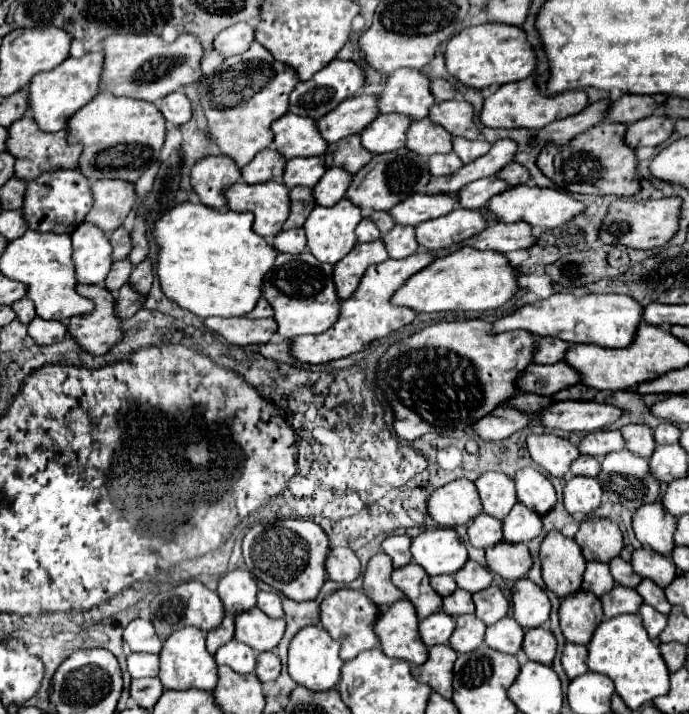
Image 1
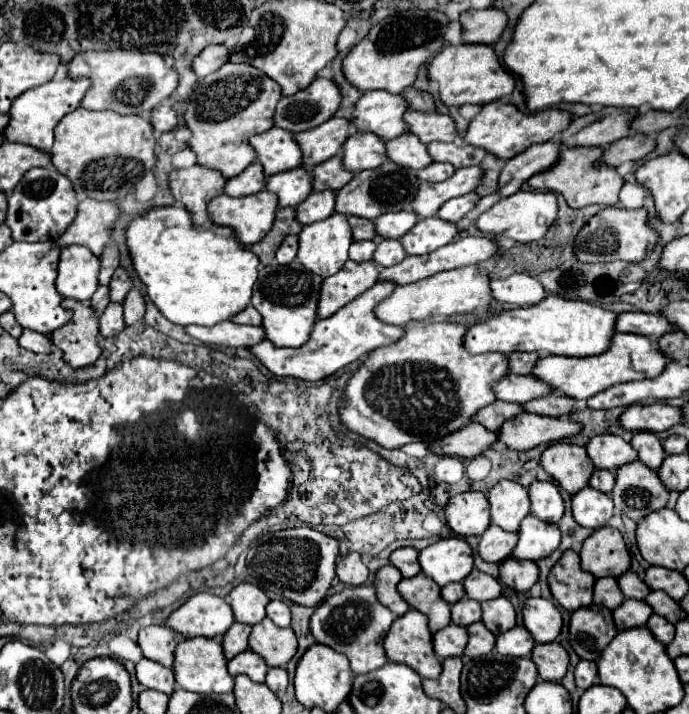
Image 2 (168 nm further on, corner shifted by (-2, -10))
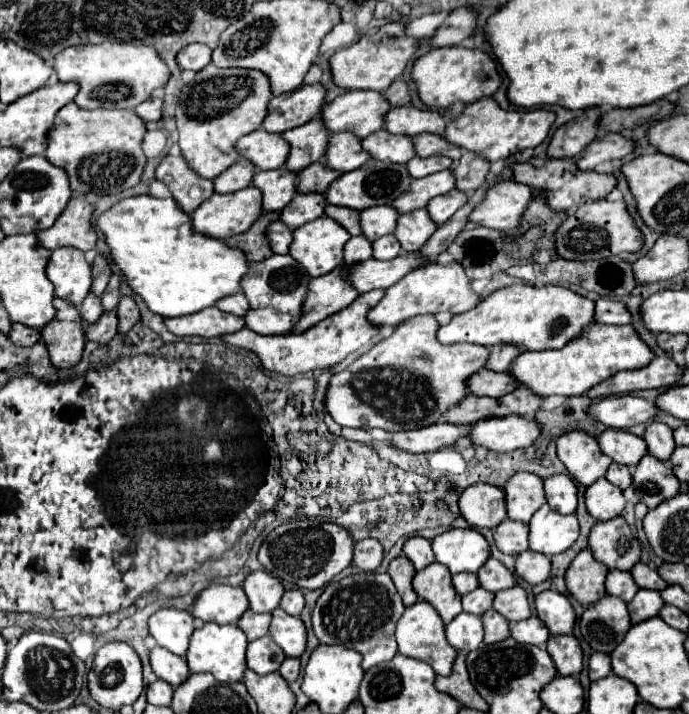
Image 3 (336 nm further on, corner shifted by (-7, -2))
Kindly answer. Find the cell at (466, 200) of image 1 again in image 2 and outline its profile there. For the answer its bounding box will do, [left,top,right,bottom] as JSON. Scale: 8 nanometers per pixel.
[438,193,480,223]

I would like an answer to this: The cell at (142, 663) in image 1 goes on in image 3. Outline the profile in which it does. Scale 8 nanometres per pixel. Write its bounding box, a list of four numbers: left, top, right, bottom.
[151,647,189,687]

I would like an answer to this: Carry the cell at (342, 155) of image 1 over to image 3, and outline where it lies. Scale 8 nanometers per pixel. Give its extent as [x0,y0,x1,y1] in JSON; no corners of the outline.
[297,163,339,193]

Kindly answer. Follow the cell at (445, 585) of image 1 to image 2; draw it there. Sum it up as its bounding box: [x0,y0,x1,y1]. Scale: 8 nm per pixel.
[442,583,464,605]

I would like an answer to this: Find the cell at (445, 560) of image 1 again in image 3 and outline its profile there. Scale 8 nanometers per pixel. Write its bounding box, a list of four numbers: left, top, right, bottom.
[433,527,491,573]

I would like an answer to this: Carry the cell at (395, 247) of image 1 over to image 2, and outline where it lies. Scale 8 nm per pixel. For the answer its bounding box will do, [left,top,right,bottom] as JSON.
[374,239,406,267]

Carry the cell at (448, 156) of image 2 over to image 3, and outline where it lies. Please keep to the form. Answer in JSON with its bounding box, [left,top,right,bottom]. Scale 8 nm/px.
[413,133,461,163]

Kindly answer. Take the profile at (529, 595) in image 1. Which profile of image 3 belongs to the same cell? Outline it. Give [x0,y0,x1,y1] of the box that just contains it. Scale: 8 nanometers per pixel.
[535,589,575,635]

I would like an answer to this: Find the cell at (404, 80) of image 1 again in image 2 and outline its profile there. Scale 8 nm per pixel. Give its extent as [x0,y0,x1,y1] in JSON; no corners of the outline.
[350,91,410,139]

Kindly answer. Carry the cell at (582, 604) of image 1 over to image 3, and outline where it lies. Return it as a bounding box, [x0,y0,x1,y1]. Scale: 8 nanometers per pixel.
[581,595,631,653]

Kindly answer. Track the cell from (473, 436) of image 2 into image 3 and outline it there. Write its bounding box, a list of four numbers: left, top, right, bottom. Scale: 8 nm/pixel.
[389,423,469,453]

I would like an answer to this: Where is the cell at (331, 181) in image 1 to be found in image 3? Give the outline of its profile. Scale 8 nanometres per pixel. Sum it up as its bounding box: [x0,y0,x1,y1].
[279,193,325,229]

